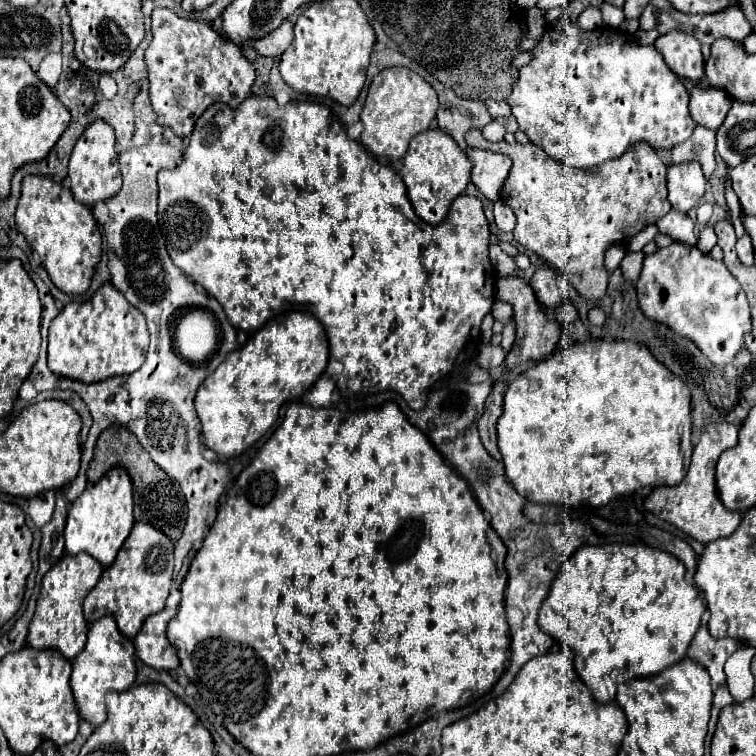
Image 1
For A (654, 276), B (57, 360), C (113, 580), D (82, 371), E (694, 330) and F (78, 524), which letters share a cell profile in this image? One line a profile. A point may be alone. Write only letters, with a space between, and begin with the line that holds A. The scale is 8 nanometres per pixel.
A E
B D
C
F

